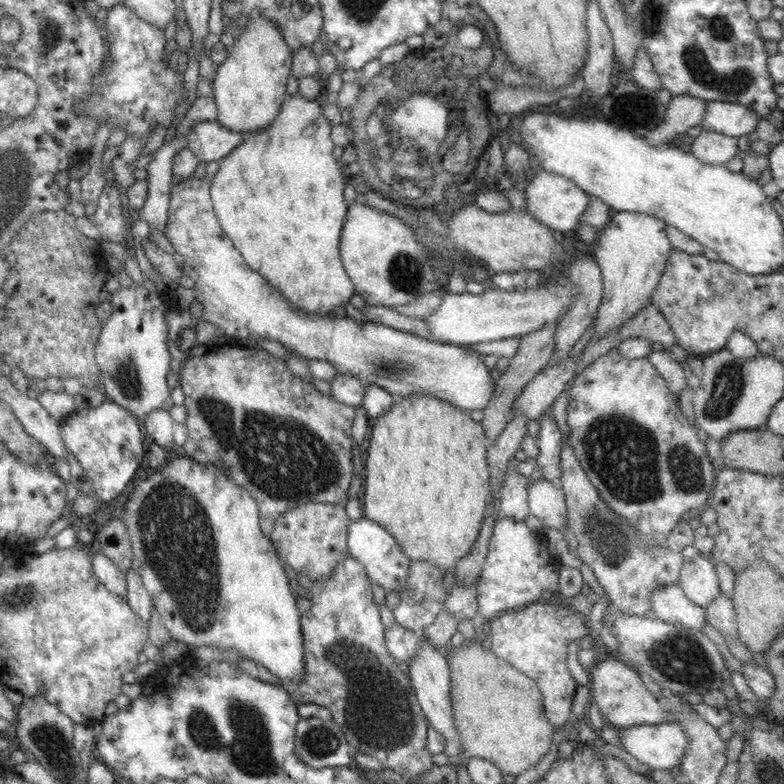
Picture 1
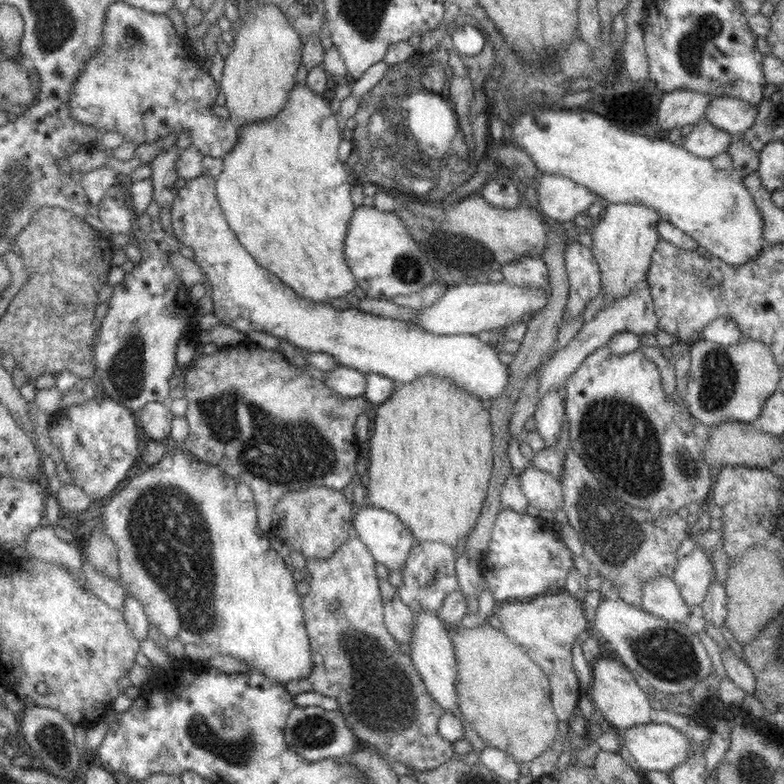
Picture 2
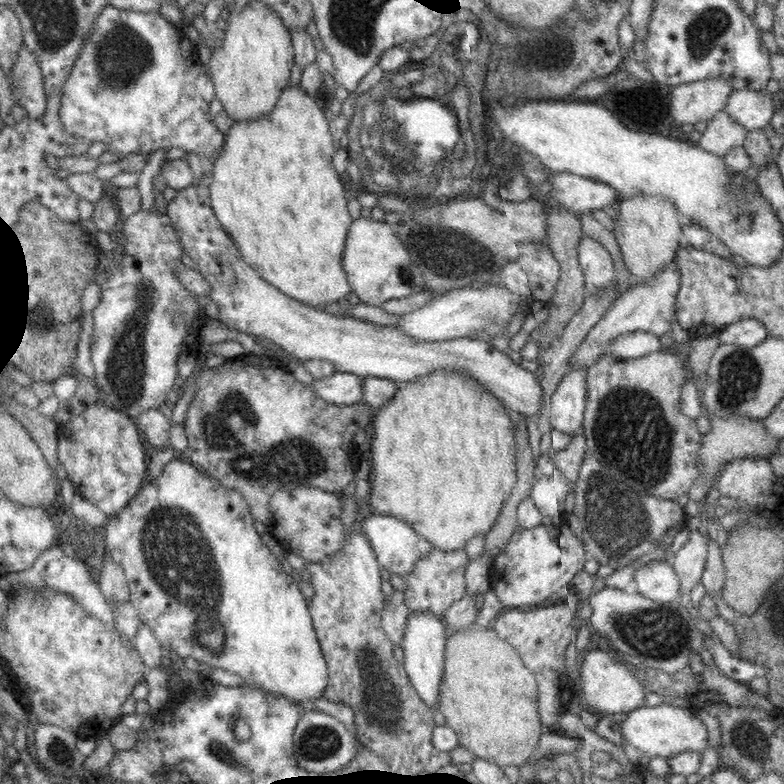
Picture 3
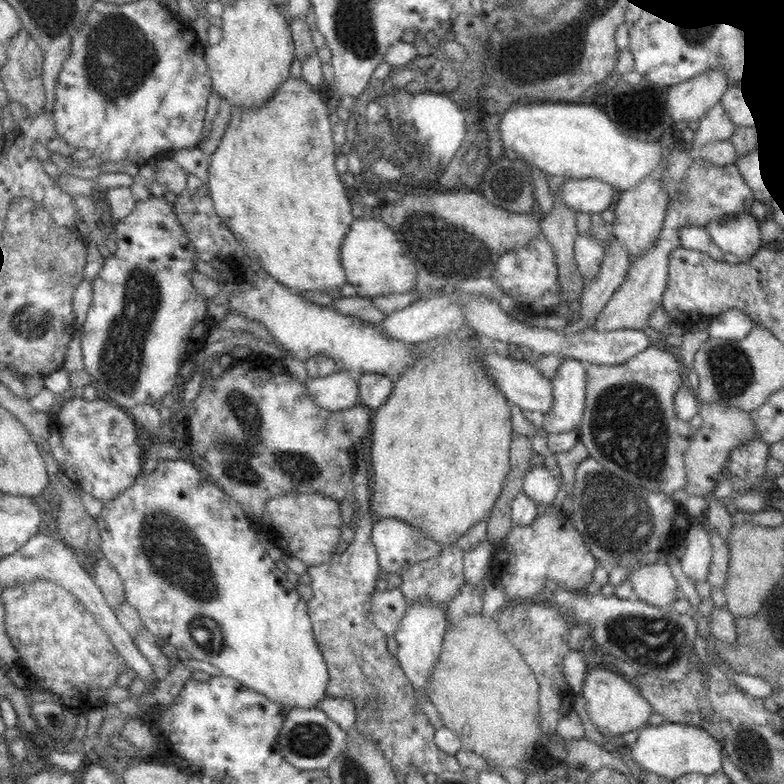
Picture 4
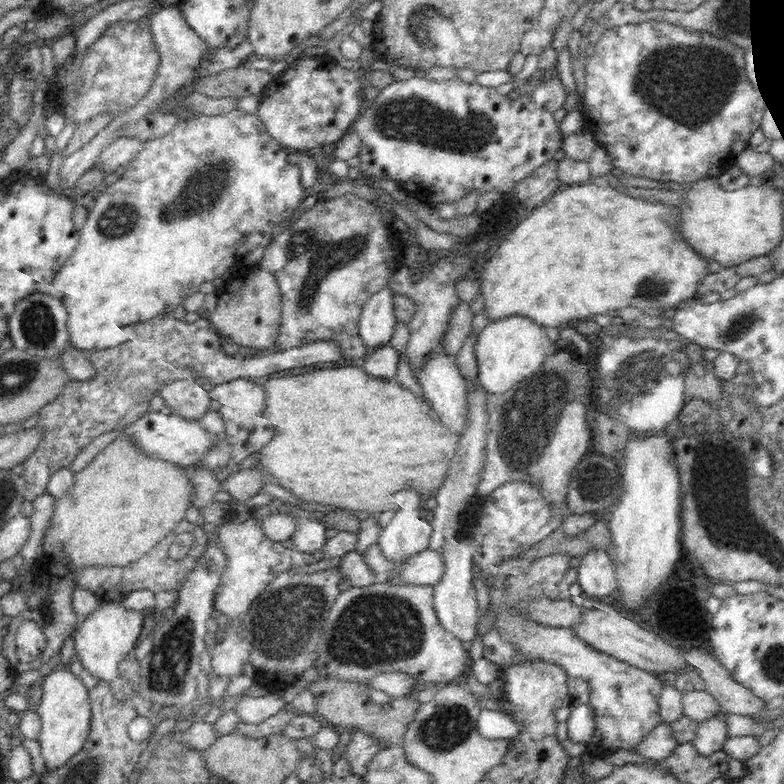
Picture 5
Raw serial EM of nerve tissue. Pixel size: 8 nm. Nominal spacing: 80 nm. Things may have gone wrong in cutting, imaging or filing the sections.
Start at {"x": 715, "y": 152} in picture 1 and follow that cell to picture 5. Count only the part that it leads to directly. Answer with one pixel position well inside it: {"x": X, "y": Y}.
{"x": 698, "y": 705}

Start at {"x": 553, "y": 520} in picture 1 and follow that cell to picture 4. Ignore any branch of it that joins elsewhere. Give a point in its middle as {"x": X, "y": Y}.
{"x": 539, "y": 484}

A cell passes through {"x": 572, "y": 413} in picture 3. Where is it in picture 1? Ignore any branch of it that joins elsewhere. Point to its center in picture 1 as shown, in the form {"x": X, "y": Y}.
{"x": 549, "y": 439}

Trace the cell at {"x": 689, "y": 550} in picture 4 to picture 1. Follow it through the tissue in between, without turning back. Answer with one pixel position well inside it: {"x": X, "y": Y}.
{"x": 699, "y": 582}

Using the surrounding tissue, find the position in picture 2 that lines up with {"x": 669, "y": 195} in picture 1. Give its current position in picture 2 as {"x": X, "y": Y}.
{"x": 658, "y": 189}

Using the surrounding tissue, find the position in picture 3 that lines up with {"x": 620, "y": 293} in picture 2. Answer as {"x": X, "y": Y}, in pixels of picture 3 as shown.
{"x": 638, "y": 294}

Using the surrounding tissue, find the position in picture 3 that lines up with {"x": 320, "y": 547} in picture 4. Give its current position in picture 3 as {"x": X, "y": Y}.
{"x": 319, "y": 539}

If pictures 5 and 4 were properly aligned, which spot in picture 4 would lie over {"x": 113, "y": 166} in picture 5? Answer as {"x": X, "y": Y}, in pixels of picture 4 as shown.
{"x": 153, "y": 641}

